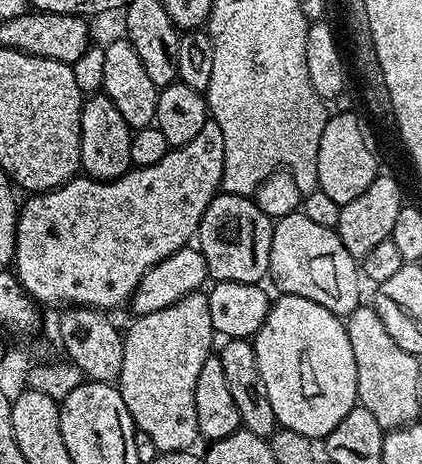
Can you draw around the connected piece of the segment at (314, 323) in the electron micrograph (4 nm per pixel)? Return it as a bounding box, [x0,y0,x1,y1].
[253,293,359,439]

